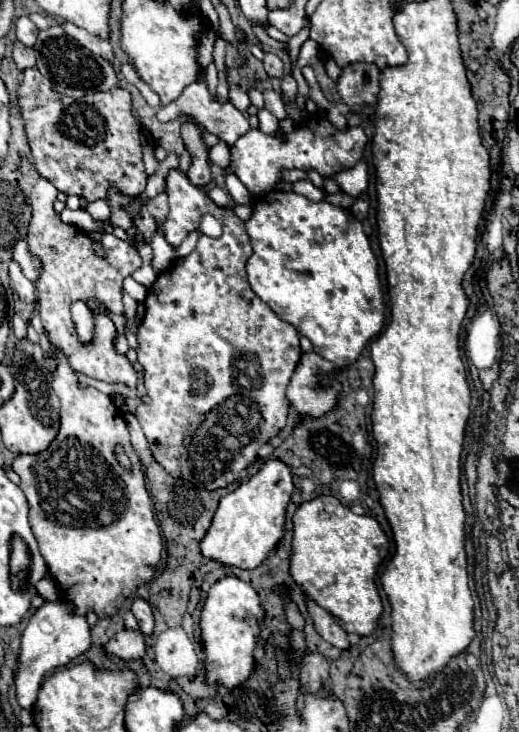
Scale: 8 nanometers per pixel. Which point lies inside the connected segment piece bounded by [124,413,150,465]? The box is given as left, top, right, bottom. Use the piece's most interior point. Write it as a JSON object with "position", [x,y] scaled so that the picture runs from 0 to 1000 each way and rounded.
{"position":[268,604]}

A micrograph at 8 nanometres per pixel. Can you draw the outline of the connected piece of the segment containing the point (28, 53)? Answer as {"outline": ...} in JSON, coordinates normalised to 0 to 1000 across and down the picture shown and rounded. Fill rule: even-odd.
{"outline":[[[27,59],[27,75],[23,75],[35,97],[46,97],[54,92],[66,92],[69,89],[69,81],[66,81],[66,67],[58,64],[46,64],[42,59]]]}

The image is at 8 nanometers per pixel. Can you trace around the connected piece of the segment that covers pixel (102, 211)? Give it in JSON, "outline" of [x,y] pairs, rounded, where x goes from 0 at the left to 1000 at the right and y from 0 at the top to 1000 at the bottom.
{"outline":[[[193,272],[193,275],[170,277],[170,280],[166,280],[166,288],[177,291],[185,299],[208,299],[208,294],[212,294],[212,280]]]}

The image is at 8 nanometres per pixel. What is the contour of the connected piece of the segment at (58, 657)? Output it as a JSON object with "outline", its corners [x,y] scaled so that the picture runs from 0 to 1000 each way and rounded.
{"outline":[[[123,818],[81,827],[58,846],[58,859],[42,865],[39,876],[39,898],[35,898],[35,914],[27,925],[31,952],[39,966],[58,969],[69,960],[73,941],[81,936],[81,928],[92,917],[131,908],[139,900],[154,898],[173,884],[173,854],[166,848],[166,840],[150,840],[143,835],[139,824],[127,824]]]}

